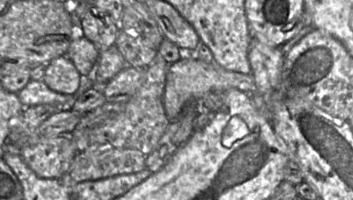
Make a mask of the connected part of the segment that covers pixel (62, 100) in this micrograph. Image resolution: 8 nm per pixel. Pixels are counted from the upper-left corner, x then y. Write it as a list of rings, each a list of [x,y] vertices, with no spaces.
[[[81,75],[80,86],[73,94],[55,92],[43,80],[30,80],[17,95],[24,108],[39,104],[49,104],[57,107],[58,111],[69,111],[72,109],[76,99],[91,87],[92,82],[87,75]]]

